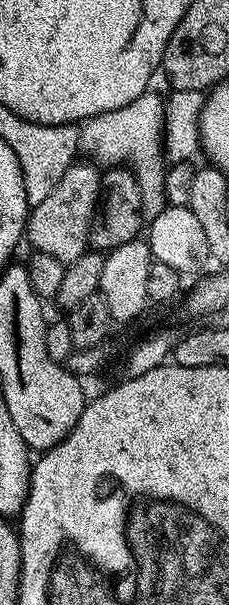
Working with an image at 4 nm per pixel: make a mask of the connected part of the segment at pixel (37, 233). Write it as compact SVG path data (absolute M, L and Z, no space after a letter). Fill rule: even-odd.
M73 165L61 181L38 204L32 205L27 220L27 239L36 250L51 253L59 262L73 263L89 247L89 233L99 211L103 175L96 166Z

